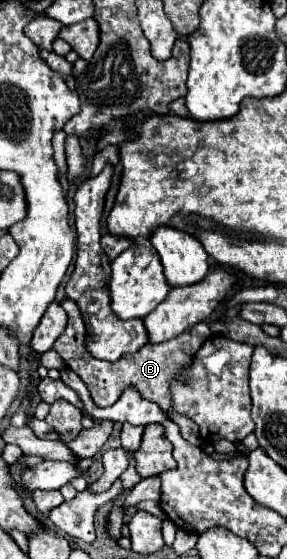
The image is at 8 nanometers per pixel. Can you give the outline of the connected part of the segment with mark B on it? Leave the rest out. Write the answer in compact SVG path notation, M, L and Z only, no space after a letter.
M68 298L62 300L60 304L68 312L68 324L66 324L64 332L60 334L60 338L54 342L54 350L62 356L66 366L72 368L84 380L84 384L88 386L90 396L92 396L92 400L94 400L94 404L98 408L112 406L118 400L118 396L122 394L122 390L126 386L134 384L138 388L138 392L146 400L152 400L162 410L168 410L170 408L168 382L172 380L174 374L178 374L184 368L184 364L190 362L190 356L194 356L194 350L198 350L204 344L204 340L212 336L208 324L196 324L190 330L186 330L180 336L176 336L174 340L168 340L168 342L162 342L162 344L144 344L138 352L126 354L118 362L104 362L104 360L92 358L90 352L86 352L86 348L84 348L84 344L86 344L86 330L84 330L82 314L76 308L76 304L72 300L68 300Z

